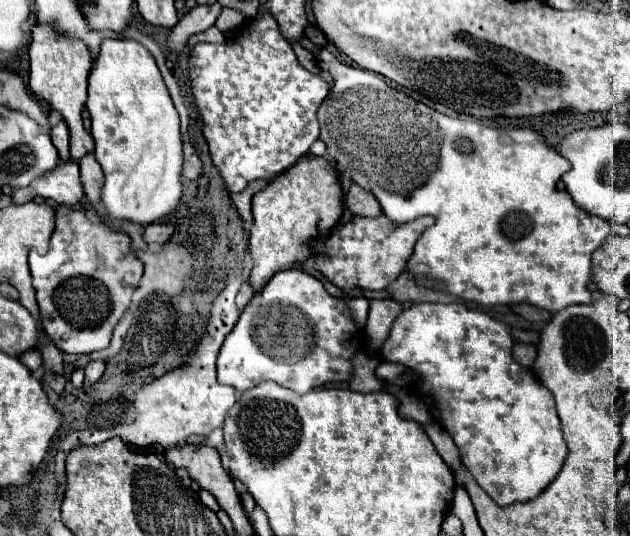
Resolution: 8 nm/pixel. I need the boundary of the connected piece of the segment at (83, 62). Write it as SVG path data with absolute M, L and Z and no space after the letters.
M38 23L32 29L30 43L30 89L46 99L58 113L62 113L64 121L70 127L70 159L78 161L84 155L94 151L94 139L82 125L82 109L86 105L86 89L88 89L88 73L92 67L92 55L88 47L70 35L58 33L58 29L50 23Z

